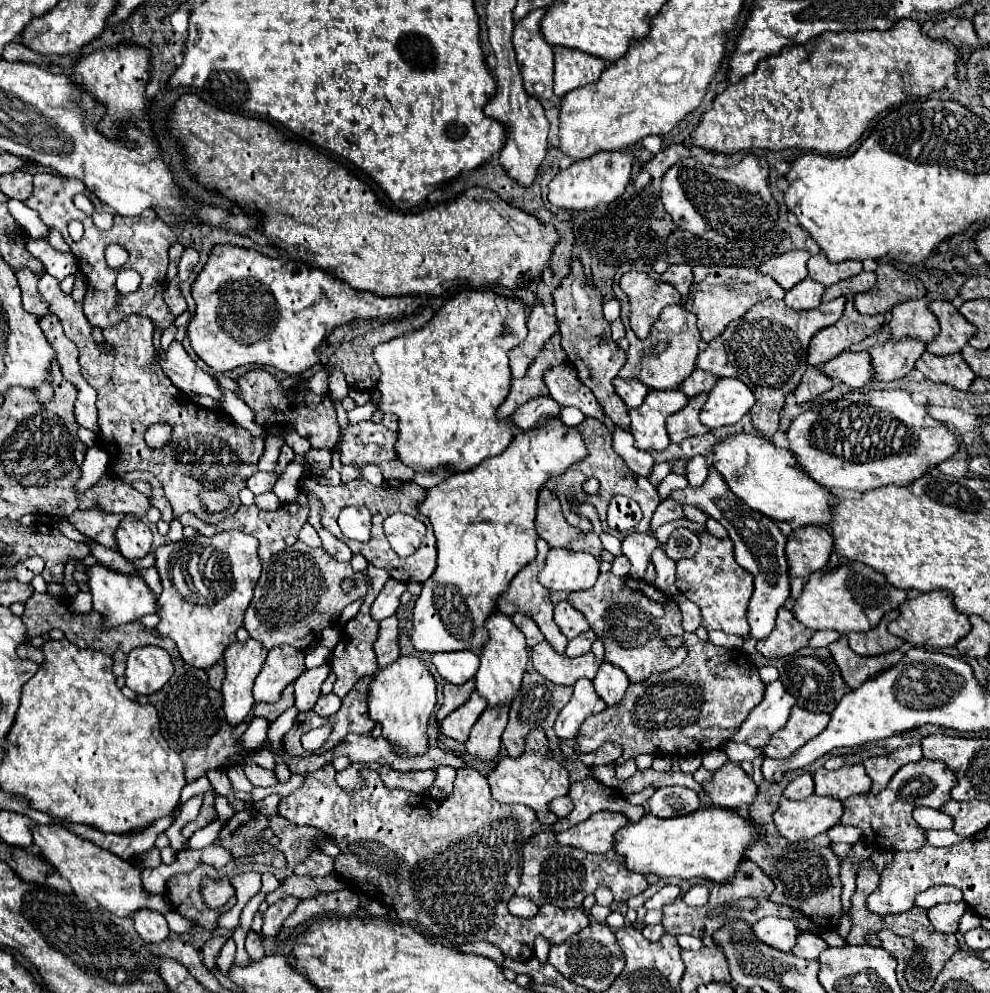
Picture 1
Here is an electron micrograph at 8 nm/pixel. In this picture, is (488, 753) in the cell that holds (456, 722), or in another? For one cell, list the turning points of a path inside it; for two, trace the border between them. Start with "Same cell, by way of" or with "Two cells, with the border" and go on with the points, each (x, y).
Two cells, with the border (465, 744), (471, 734), (473, 725), (475, 725), (481, 713), (488, 706)

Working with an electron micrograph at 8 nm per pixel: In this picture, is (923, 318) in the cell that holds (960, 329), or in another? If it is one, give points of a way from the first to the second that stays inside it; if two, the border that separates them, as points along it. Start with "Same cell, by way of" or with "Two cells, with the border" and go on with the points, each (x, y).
Two cells, with the border (926, 346), (940, 333), (940, 325), (937, 321), (937, 317), (933, 315), (933, 312), (930, 310), (930, 307), (928, 306), (932, 298)

